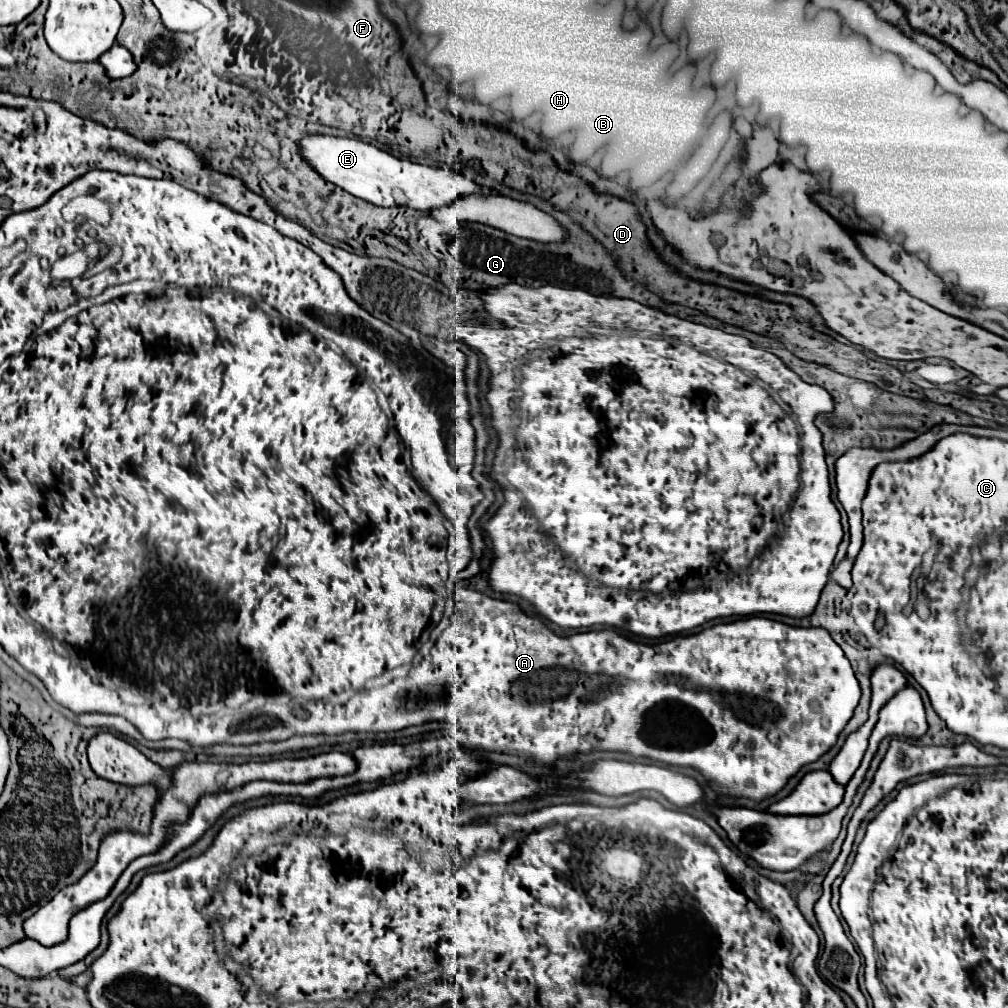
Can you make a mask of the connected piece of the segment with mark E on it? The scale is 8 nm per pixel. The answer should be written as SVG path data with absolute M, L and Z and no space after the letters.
M303 135L299 139L299 155L309 163L313 171L317 171L325 181L341 187L343 191L369 201L379 207L411 207L419 211L431 211L443 205L449 205L457 199L457 195L467 193L493 193L489 189L481 189L467 177L451 171L451 169L435 169L427 165L417 165L405 159L397 159L387 151L371 143L363 143L359 139L349 137L333 137L333 135Z

